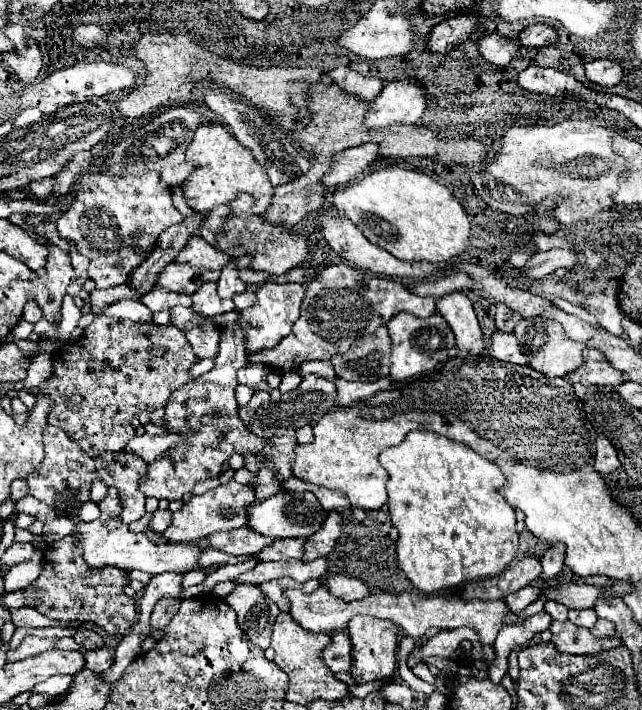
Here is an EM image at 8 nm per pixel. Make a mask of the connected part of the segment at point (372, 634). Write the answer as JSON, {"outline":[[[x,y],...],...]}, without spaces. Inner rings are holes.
{"outline":[[[355,616],[349,622],[349,638],[353,648],[351,676],[357,684],[365,684],[371,680],[391,678],[397,666],[397,626],[391,620],[379,620],[371,616]]]}

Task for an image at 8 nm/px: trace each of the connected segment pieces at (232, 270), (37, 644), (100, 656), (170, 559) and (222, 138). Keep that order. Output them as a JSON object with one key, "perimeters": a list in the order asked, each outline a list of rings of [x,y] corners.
{"perimeters":[[[[227,264],[223,268],[223,272],[221,272],[219,282],[217,282],[217,294],[219,294],[219,298],[223,298],[223,300],[225,298],[233,298],[235,294],[243,292],[245,288],[247,288],[247,284],[239,280],[237,268],[233,264]]],[[[25,636],[17,650],[9,650],[9,652],[7,652],[7,662],[17,662],[17,660],[21,660],[21,658],[37,656],[37,654],[41,654],[41,652],[53,648],[53,646],[57,646],[57,640],[37,638],[37,636]]],[[[101,648],[93,652],[85,652],[85,668],[91,672],[105,672],[113,664],[113,650]]],[[[107,488],[107,496],[97,504],[101,510],[101,516],[93,522],[83,522],[75,514],[69,514],[69,518],[75,522],[75,536],[79,538],[79,544],[83,546],[83,560],[91,568],[103,568],[103,566],[117,566],[123,570],[143,570],[149,574],[161,574],[161,572],[179,572],[185,574],[197,566],[201,550],[193,544],[153,544],[147,534],[135,534],[127,528],[127,524],[121,520],[121,500],[119,492],[115,488]]],[[[201,124],[187,150],[189,150],[189,160],[195,166],[193,172],[189,174],[189,178],[181,186],[185,202],[189,204],[189,208],[205,214],[219,204],[231,202],[231,198],[235,198],[235,194],[247,192],[255,200],[253,202],[253,214],[259,216],[267,210],[267,206],[273,200],[273,186],[269,182],[269,176],[263,170],[263,166],[259,166],[253,160],[251,152],[247,152],[247,148],[243,148],[237,142],[237,138],[231,136],[231,132],[225,126]]]]}

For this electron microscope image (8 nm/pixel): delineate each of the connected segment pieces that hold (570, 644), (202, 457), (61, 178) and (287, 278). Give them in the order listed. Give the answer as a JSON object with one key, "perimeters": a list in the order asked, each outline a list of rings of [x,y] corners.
{"perimeters":[[[[551,622],[551,642],[563,654],[590,655],[621,646],[621,638],[597,638],[588,629],[567,622]]],[[[229,324],[223,328],[223,334],[221,334],[221,344],[219,344],[219,354],[215,358],[215,366],[195,378],[193,382],[187,382],[185,386],[177,388],[171,398],[169,398],[169,404],[165,406],[165,418],[163,418],[163,428],[167,428],[169,432],[173,434],[181,434],[185,436],[183,440],[179,440],[175,446],[171,446],[159,460],[147,464],[147,474],[139,480],[139,490],[145,494],[145,496],[153,496],[153,498],[165,498],[165,500],[181,500],[187,492],[191,492],[191,488],[197,484],[197,482],[203,482],[203,480],[209,480],[209,478],[215,478],[221,474],[221,466],[229,460],[231,454],[239,452],[239,454],[259,454],[265,440],[263,438],[257,438],[253,436],[245,424],[241,422],[239,414],[237,414],[237,400],[235,400],[235,386],[239,384],[237,382],[237,370],[247,366],[247,352],[245,352],[245,338],[243,338],[243,332],[241,332],[241,326],[239,324]]],[[[63,168],[57,176],[55,176],[55,182],[53,182],[53,194],[67,194],[71,184],[79,178],[79,174],[71,174],[69,168]]],[[[297,266],[297,268],[289,270],[289,272],[283,274],[283,276],[271,276],[269,282],[275,282],[275,284],[287,284],[287,282],[307,284],[311,278],[315,278],[315,274],[317,274],[315,268],[301,268],[301,266]]]]}

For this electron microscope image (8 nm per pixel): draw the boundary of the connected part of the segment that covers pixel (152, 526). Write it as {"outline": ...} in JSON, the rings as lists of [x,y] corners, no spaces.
{"outline":[[[157,510],[149,522],[149,530],[163,532],[171,524],[171,510]]]}

